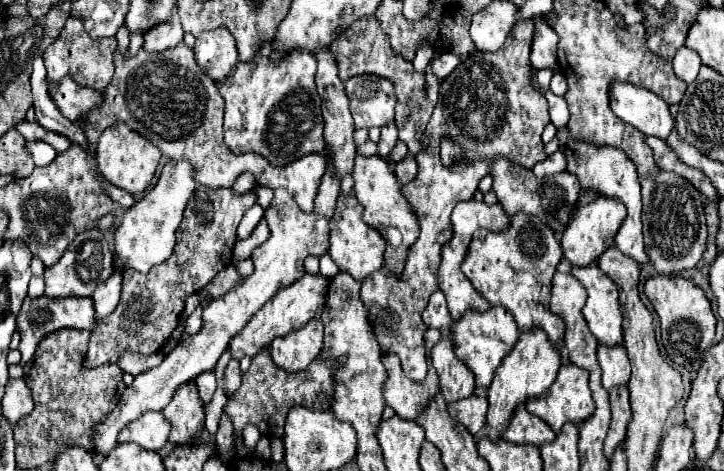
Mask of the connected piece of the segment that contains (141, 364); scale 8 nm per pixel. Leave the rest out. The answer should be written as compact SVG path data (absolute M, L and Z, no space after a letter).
M128 352L128 354L122 354L118 366L120 366L122 372L138 376L140 372L146 372L148 368L156 368L162 360L164 360L162 352L156 352L156 354L150 354L150 356L140 356L140 354Z

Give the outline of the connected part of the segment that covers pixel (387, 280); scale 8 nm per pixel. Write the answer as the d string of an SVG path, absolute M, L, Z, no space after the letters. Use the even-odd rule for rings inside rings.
M524 20L520 24L516 24L510 32L508 42L502 48L504 56L490 56L490 52L476 52L468 58L464 58L460 62L460 66L456 68L456 72L452 72L448 78L442 80L440 86L440 100L436 104L436 110L426 126L424 138L422 138L422 150L420 154L416 154L416 162L418 162L418 176L416 180L412 180L410 184L402 186L402 194L408 198L408 202L412 204L418 222L420 222L420 236L418 240L412 244L412 248L408 250L408 258L404 264L404 272L402 276L388 276L388 272L384 272L382 268L378 272L374 272L372 276L368 276L362 282L362 290L360 296L368 308L368 316L370 322L374 326L374 334L382 346L382 350L386 352L394 352L400 356L402 368L406 372L408 378L420 382L426 378L426 354L424 354L424 332L426 332L426 324L422 322L422 312L428 304L428 298L432 292L438 290L436 286L436 274L438 274L438 262L440 262L440 252L442 252L442 244L446 244L452 236L452 224L450 224L450 214L454 210L454 206L462 200L472 200L476 186L480 182L482 176L488 174L490 170L490 160L492 156L506 156L510 160L516 158L518 164L522 164L524 168L534 168L536 162L546 160L548 156L544 154L544 144L540 140L540 134L544 130L546 124L550 124L550 116L548 116L548 104L546 98L536 92L530 86L530 44L532 44L532 32L534 32L534 24L532 20ZM450 130L458 130L456 134L456 142L462 146L466 158L470 160L468 166L454 166L454 168L444 168L440 162L440 140L442 136L448 136Z

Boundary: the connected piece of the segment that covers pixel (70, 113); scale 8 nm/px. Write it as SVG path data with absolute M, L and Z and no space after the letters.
M68 76L60 80L60 84L48 82L48 94L54 100L56 108L62 112L62 116L72 122L82 120L90 108L102 102L100 92L92 92L92 88L80 88L74 80L68 80Z

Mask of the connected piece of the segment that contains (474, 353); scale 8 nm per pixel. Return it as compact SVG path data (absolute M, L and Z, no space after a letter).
M500 306L488 308L484 312L468 310L464 318L452 322L450 326L450 340L454 344L454 352L472 370L476 378L476 386L480 388L488 388L488 384L494 378L496 368L500 366L500 360L514 348L518 334L520 332L512 314Z

